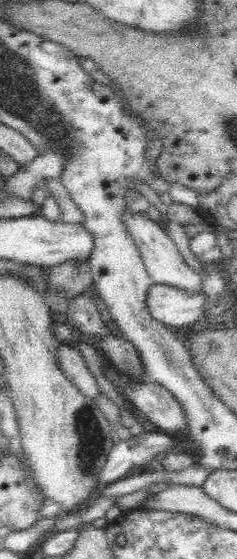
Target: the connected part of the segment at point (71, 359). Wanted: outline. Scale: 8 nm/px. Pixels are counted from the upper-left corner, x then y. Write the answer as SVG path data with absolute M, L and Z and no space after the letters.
M59 343L59 346L57 346L57 363L59 363L65 377L75 387L82 394L95 401L95 398L101 393L99 386L86 366L82 354L75 348L74 344Z

